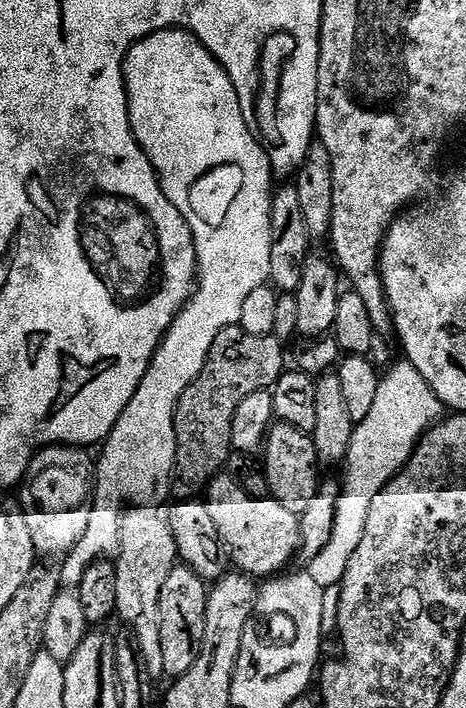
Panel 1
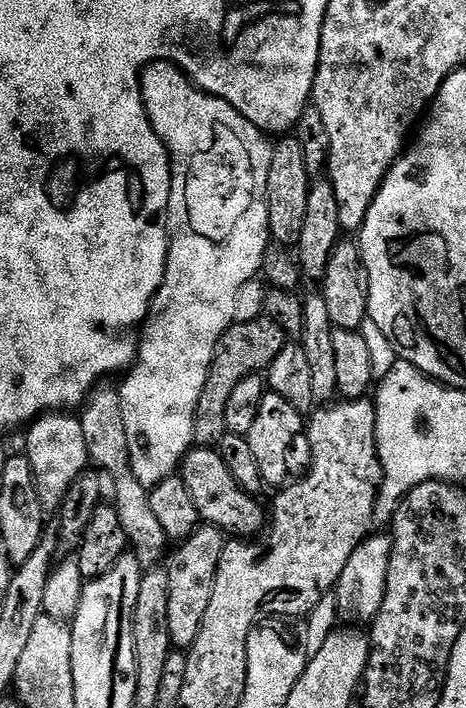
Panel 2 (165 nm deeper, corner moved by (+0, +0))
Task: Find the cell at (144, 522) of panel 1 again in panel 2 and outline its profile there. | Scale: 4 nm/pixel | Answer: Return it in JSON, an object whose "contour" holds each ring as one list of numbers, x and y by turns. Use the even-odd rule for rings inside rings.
{"contour":[[108,386,93,388,79,413,82,422,82,434,86,437,88,459,101,473,107,474,109,472,112,475,112,488,116,491,114,507,122,524,122,529,128,536,131,551,138,558,141,569,155,568,165,559,170,548,170,541,158,523,154,510,150,510,149,489,142,482,138,482,138,478,134,478,132,473,130,442,126,442,126,422,122,422,122,402,120,401,119,387,104,387]]}

